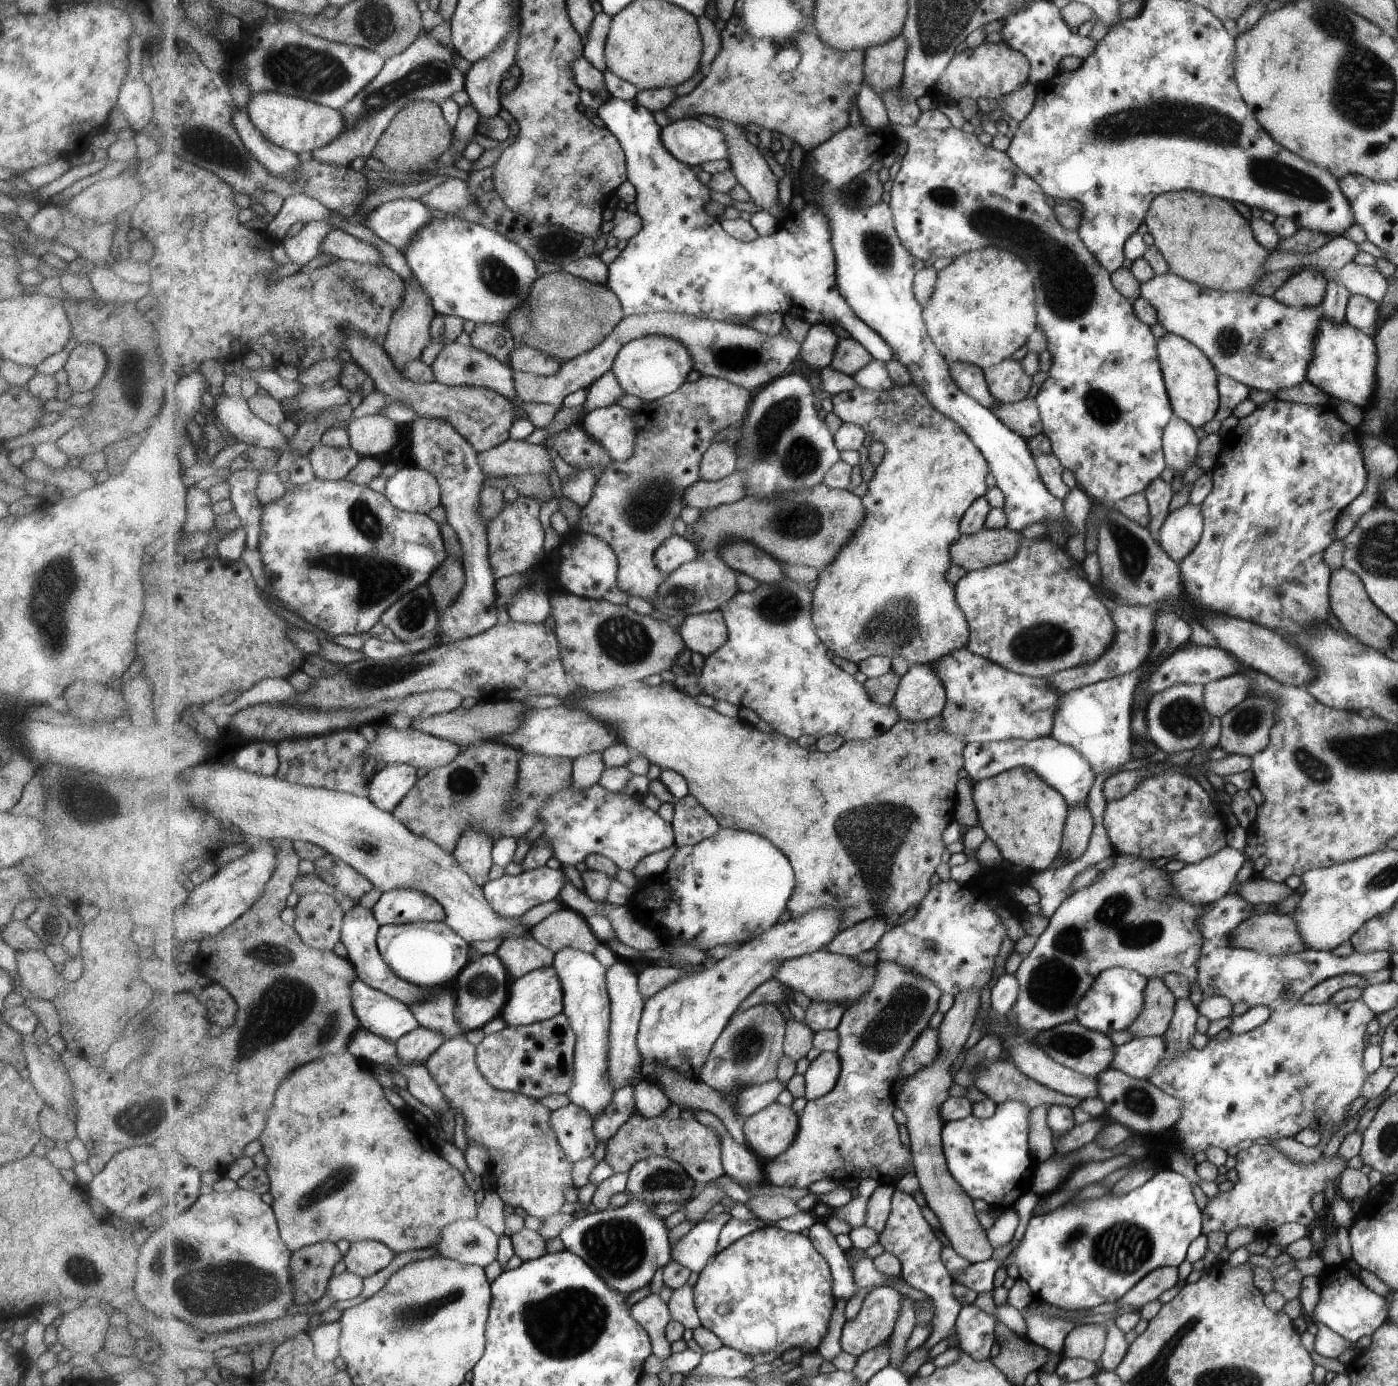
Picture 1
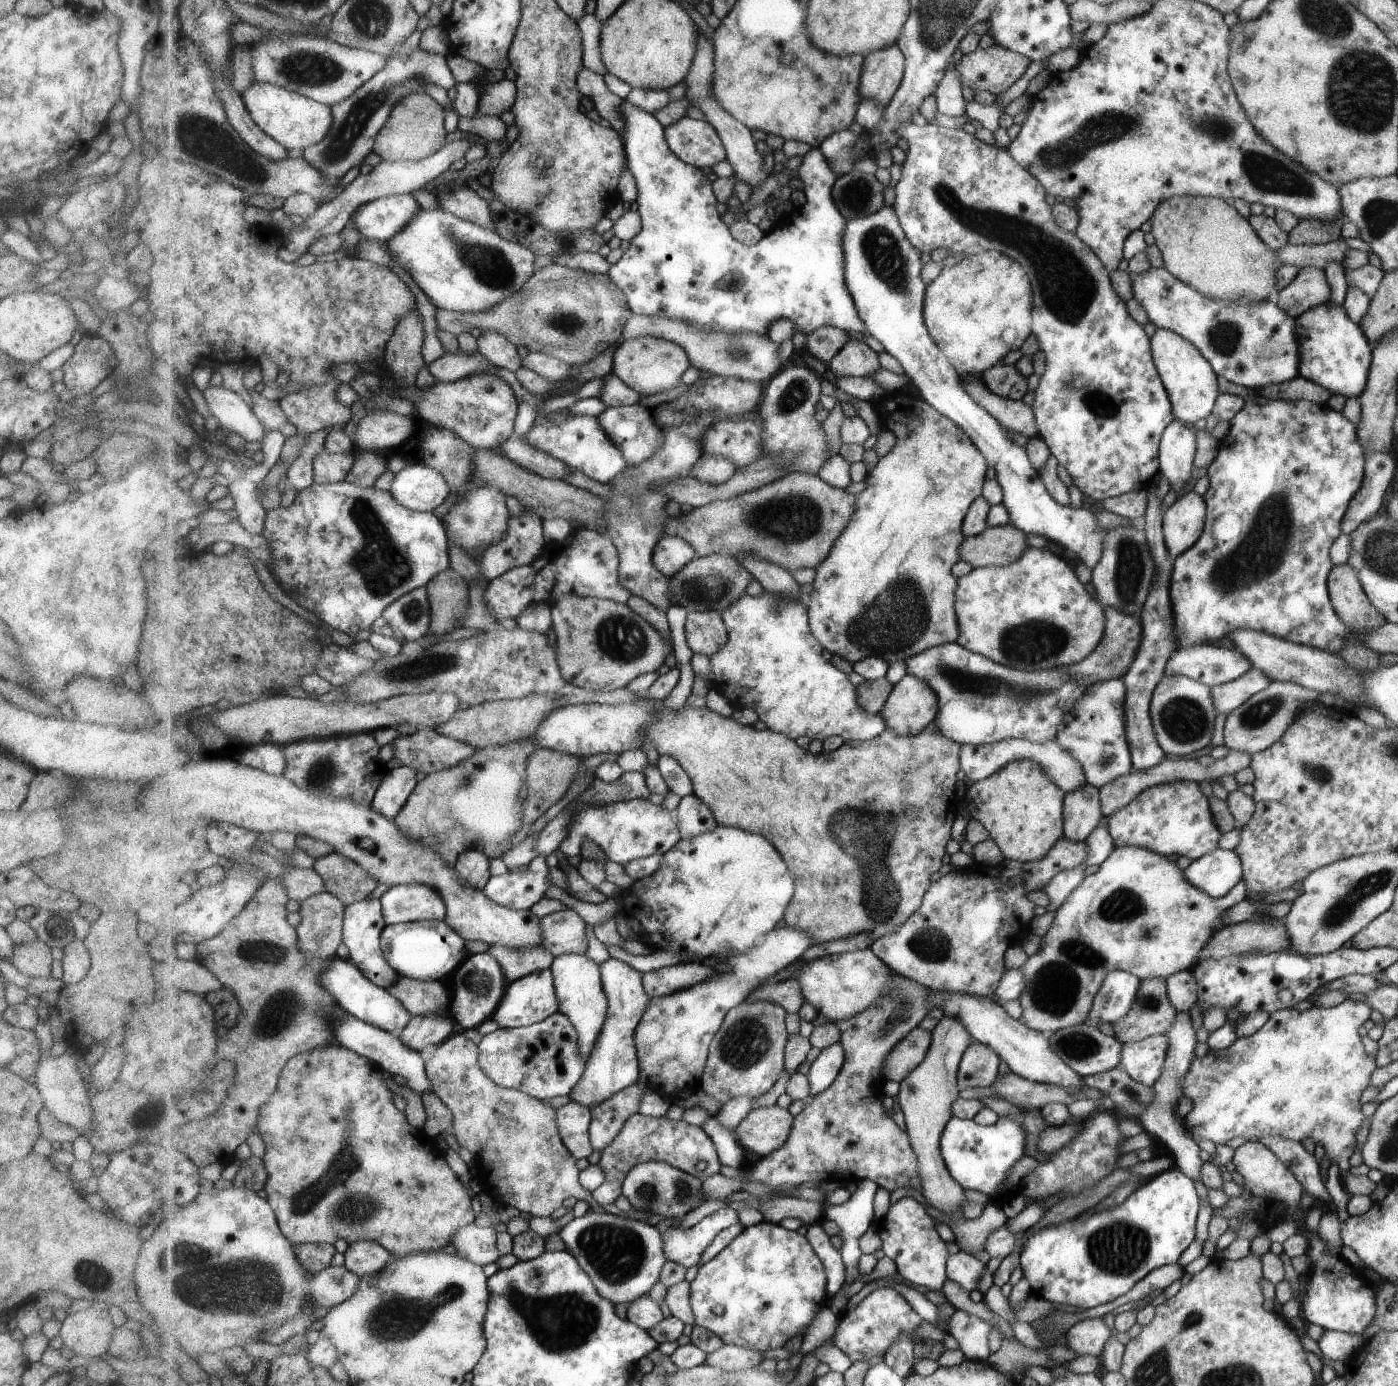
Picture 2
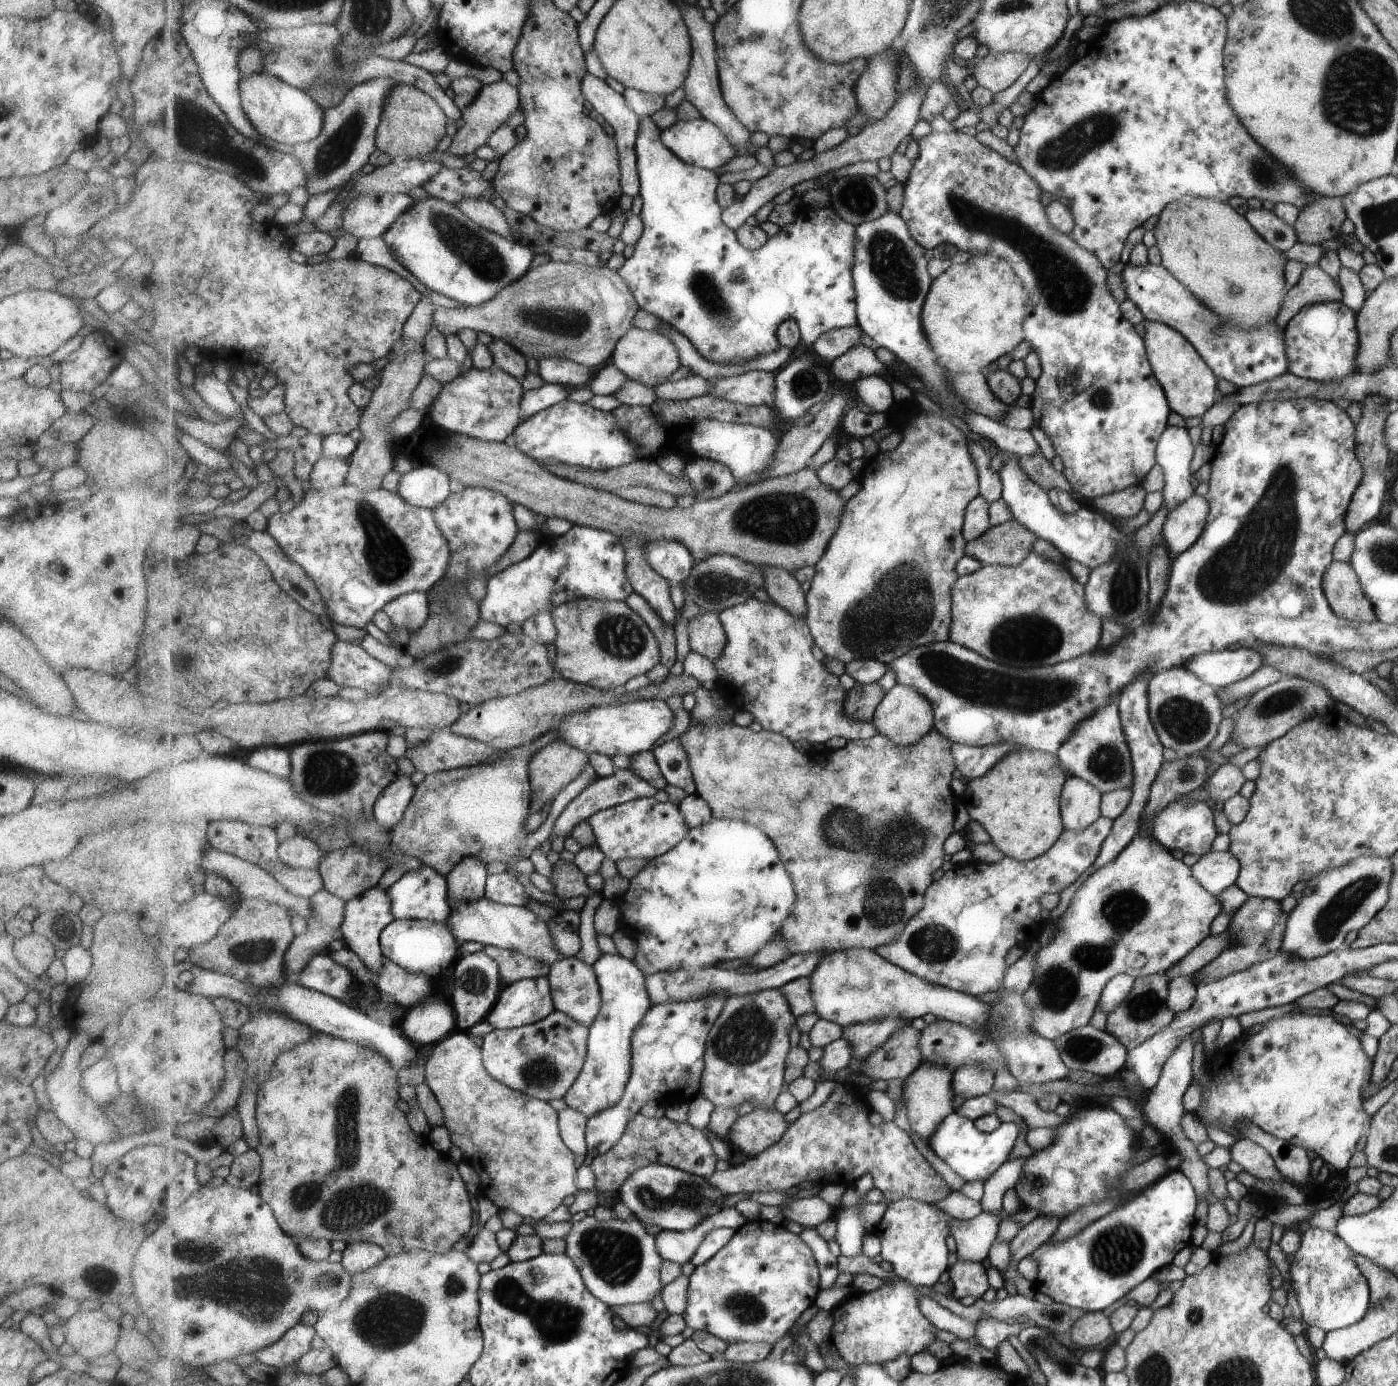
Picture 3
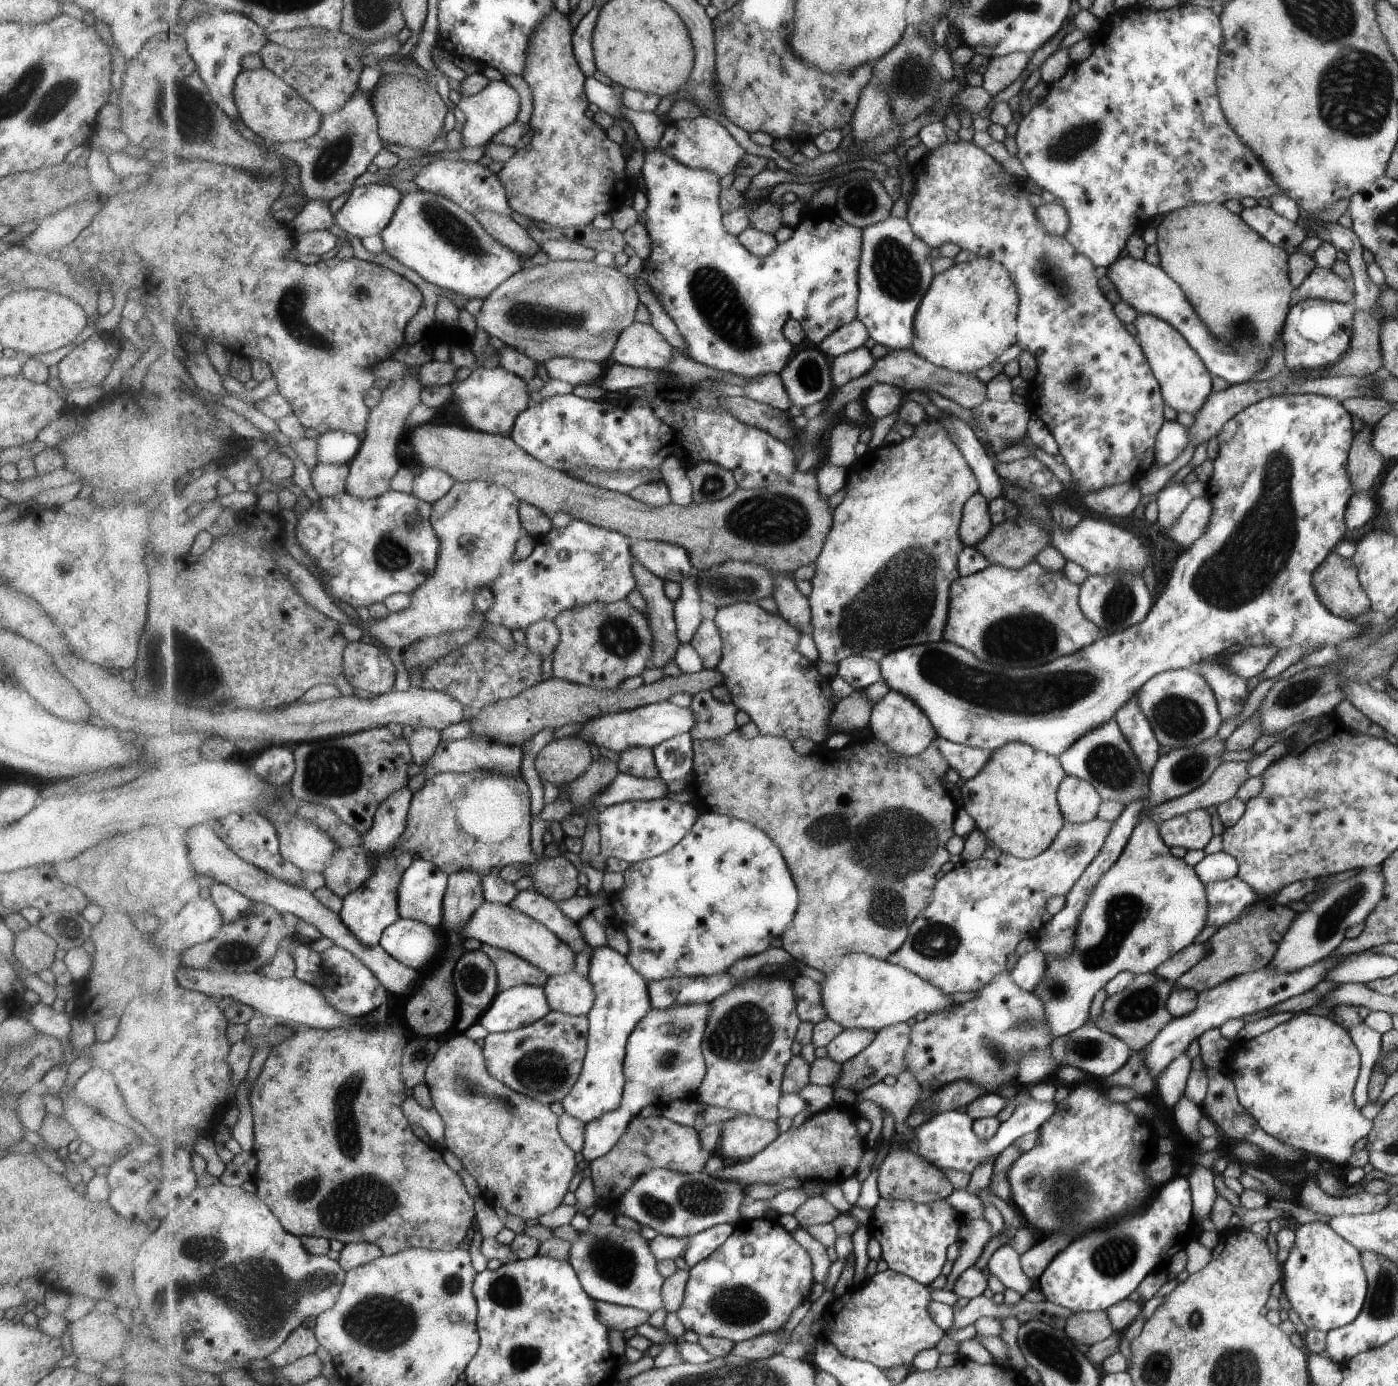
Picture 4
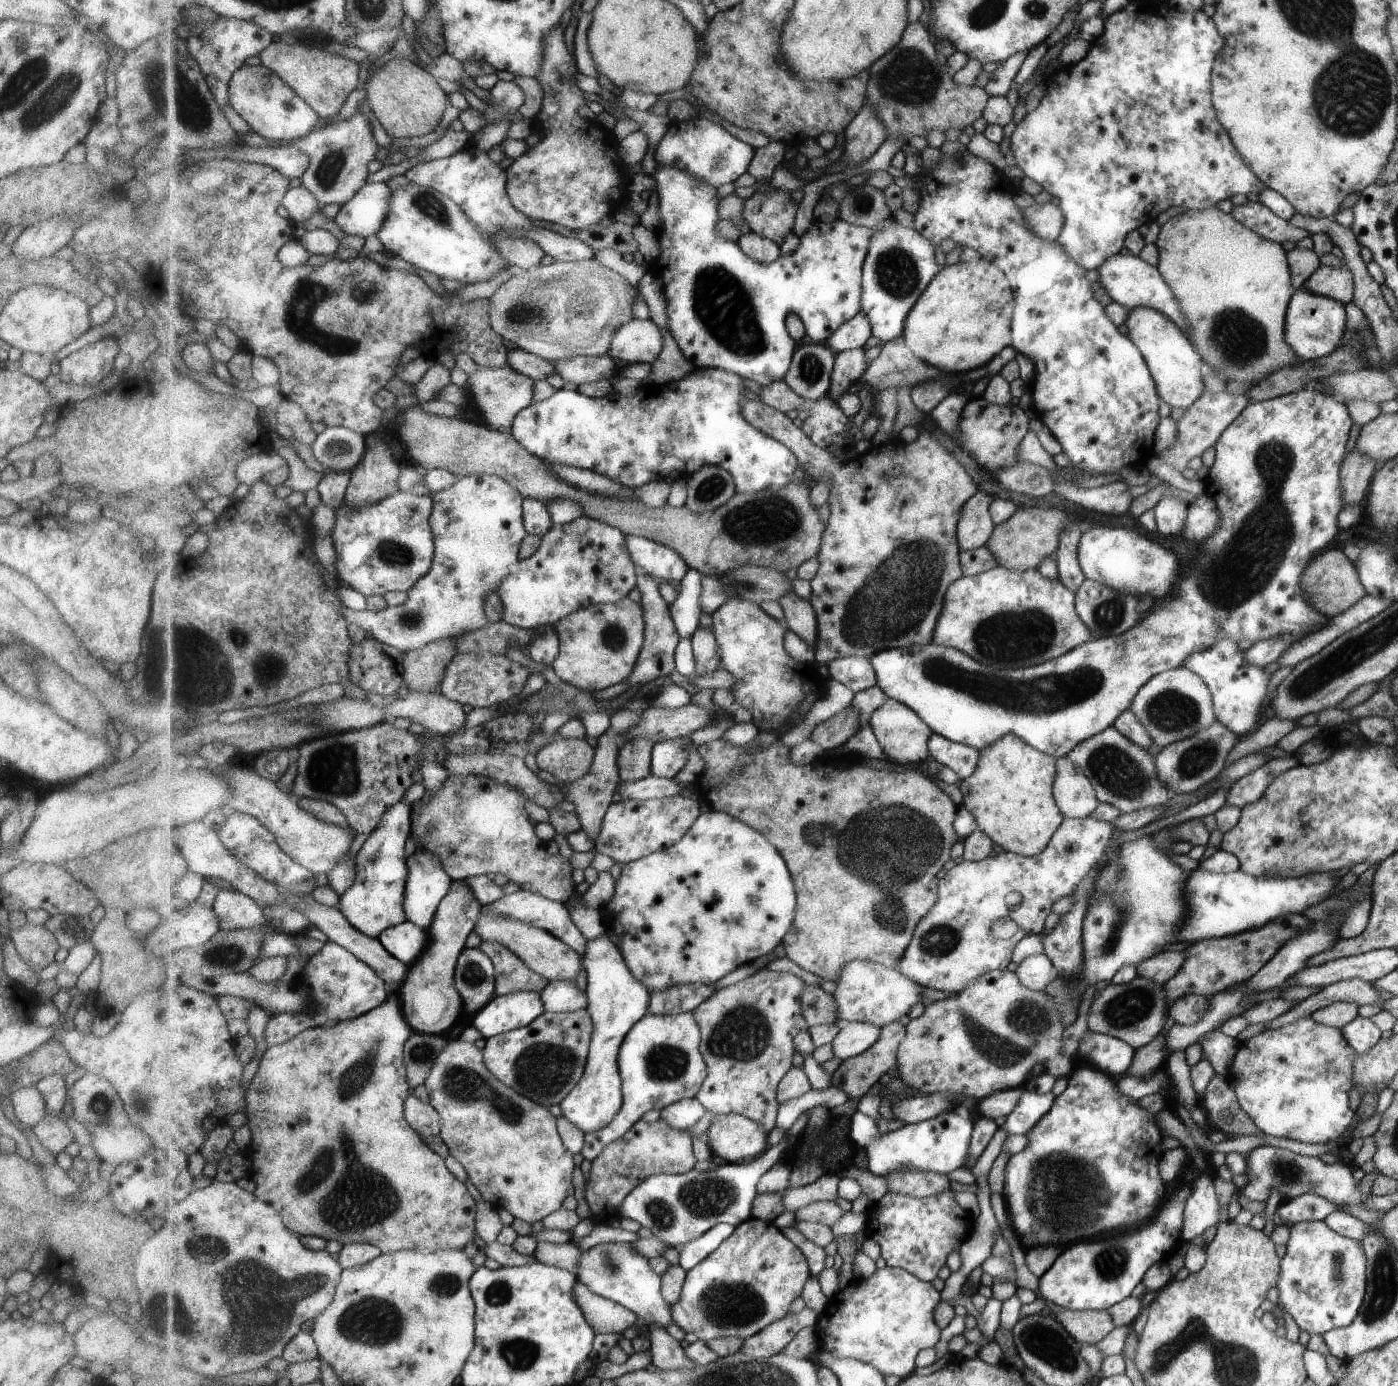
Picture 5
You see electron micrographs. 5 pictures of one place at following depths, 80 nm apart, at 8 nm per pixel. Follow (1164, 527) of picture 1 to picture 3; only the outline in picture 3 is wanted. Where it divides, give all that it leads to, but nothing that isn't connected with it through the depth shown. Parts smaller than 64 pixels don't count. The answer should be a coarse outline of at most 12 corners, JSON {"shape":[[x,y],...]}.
{"shape":[[1193,492],[1165,515],[1171,559],[1201,534],[1208,504]]}

